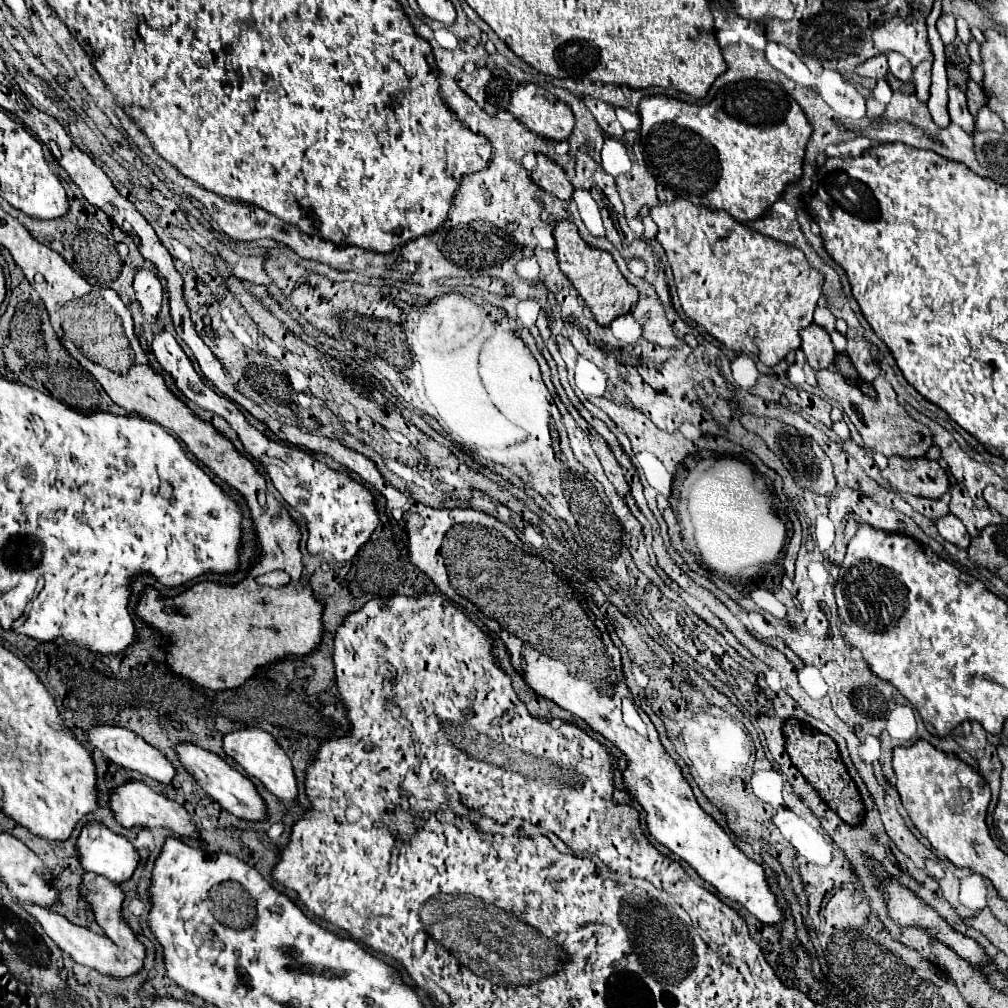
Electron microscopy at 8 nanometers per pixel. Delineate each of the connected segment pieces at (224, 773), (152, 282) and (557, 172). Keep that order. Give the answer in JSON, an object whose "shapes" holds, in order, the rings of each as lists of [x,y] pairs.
{"shapes":[[[[178,744],[176,752],[180,756],[180,762],[184,764],[184,768],[194,776],[194,780],[230,814],[242,818],[242,820],[250,820],[250,822],[264,822],[266,818],[270,818],[268,808],[264,798],[260,796],[260,792],[256,790],[256,786],[252,784],[250,778],[246,778],[244,774],[240,774],[238,770],[234,770],[226,760],[222,760],[218,754],[212,754],[204,748],[198,748],[194,744]]],[[[136,268],[132,288],[134,288],[134,296],[136,296],[136,302],[140,304],[142,314],[150,320],[158,318],[160,302],[162,302],[162,284],[156,278],[156,274],[152,274],[146,268]]],[[[536,154],[536,166],[532,170],[532,180],[536,186],[542,190],[554,194],[560,200],[570,200],[572,198],[572,184],[566,178],[566,172],[560,164],[550,160],[546,154]]]]}

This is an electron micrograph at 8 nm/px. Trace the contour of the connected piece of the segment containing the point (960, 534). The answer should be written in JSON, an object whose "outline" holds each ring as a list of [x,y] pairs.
{"outline":[[[946,514],[942,518],[936,520],[936,526],[938,526],[938,532],[952,544],[956,544],[958,548],[968,548],[970,544],[970,536],[964,528],[964,524],[954,516],[954,514]]]}

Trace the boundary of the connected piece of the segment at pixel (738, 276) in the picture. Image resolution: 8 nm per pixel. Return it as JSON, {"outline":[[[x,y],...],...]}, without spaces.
{"outline":[[[674,198],[672,202],[650,208],[650,218],[658,226],[656,238],[666,250],[680,304],[690,320],[706,328],[726,348],[756,354],[766,366],[782,362],[788,352],[800,348],[800,330],[812,324],[812,312],[822,294],[824,276],[808,264],[796,246],[764,238],[750,226],[736,222],[728,212],[694,206],[684,198]]]}

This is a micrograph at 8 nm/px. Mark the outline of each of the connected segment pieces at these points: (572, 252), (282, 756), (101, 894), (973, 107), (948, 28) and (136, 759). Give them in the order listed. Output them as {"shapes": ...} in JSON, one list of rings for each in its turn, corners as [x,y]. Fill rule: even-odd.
{"shapes":[[[[562,220],[556,224],[554,238],[556,238],[556,252],[562,272],[570,278],[574,288],[580,292],[580,296],[584,298],[586,306],[592,310],[598,324],[608,326],[614,318],[628,314],[632,310],[632,306],[638,302],[638,290],[620,274],[612,254],[588,246],[580,238],[576,224],[572,224],[570,220]]],[[[260,728],[254,730],[236,730],[224,736],[224,752],[232,756],[250,778],[260,780],[278,800],[282,802],[296,802],[298,800],[298,786],[296,776],[292,770],[292,762],[288,754],[278,746],[276,738]]],[[[86,872],[84,882],[82,882],[82,896],[90,904],[96,922],[102,926],[104,934],[116,942],[120,948],[132,952],[136,958],[144,960],[146,948],[144,944],[136,938],[132,928],[128,926],[124,914],[122,914],[122,902],[124,902],[124,892],[116,882],[110,882],[108,878]]],[[[968,82],[968,90],[966,90],[966,96],[968,96],[968,108],[970,112],[976,116],[978,110],[986,104],[986,94],[982,90],[982,86],[978,86],[976,82]]],[[[942,14],[936,22],[936,28],[938,28],[944,44],[950,44],[956,38],[956,20],[952,14]]],[[[96,726],[88,732],[88,740],[94,748],[100,748],[112,762],[124,766],[126,770],[136,770],[160,784],[170,784],[176,776],[176,768],[174,764],[154,746],[150,746],[144,738],[140,738],[138,734],[134,734],[132,730],[120,728],[120,726]]]]}

